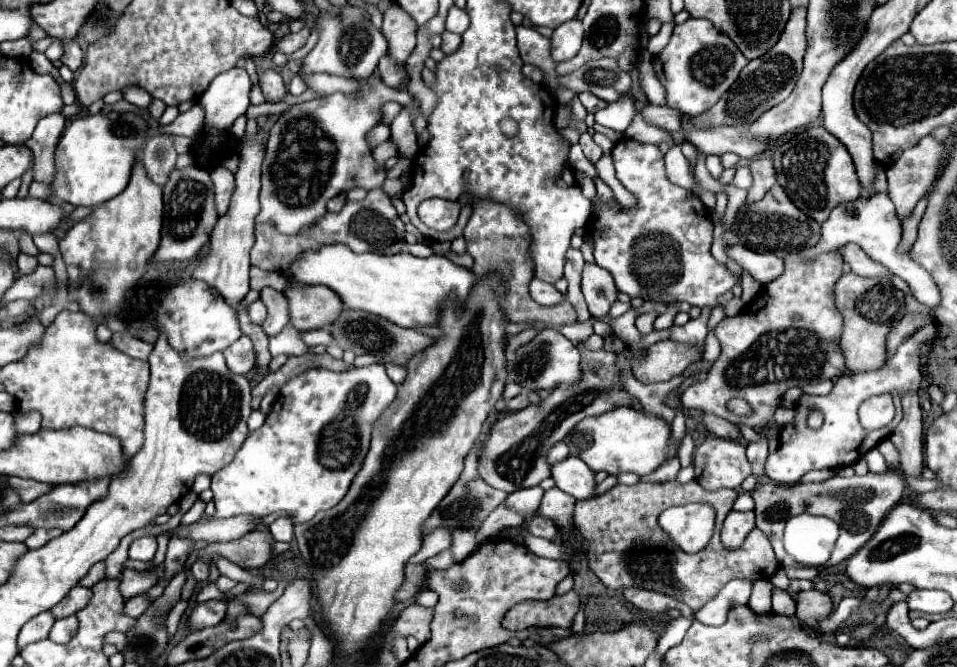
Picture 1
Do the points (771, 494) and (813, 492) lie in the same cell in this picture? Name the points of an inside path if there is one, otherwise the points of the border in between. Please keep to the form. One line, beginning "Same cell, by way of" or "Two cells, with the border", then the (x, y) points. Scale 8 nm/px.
Same cell, by way of (792, 494)

